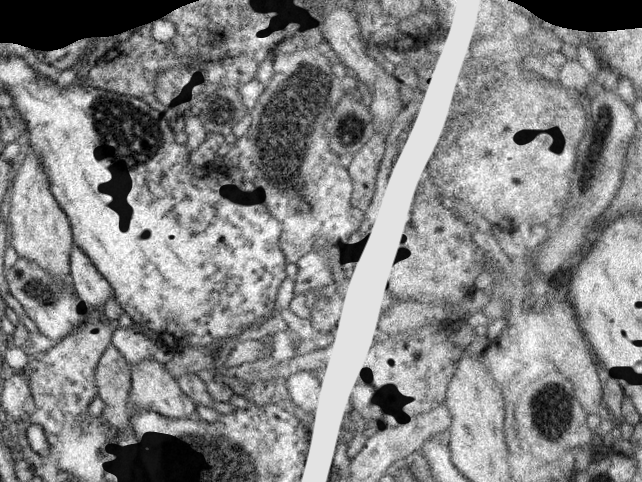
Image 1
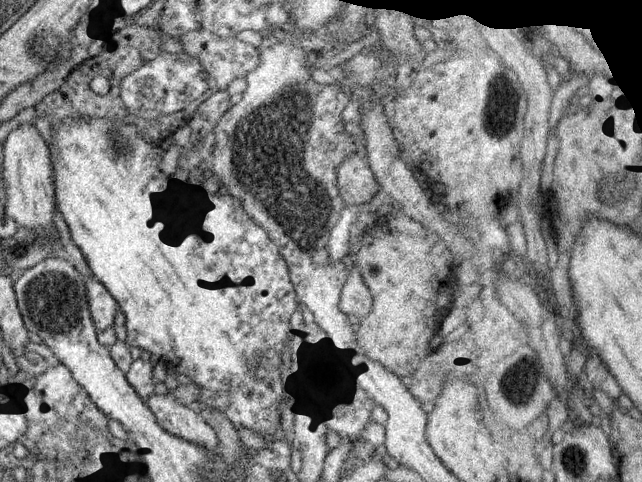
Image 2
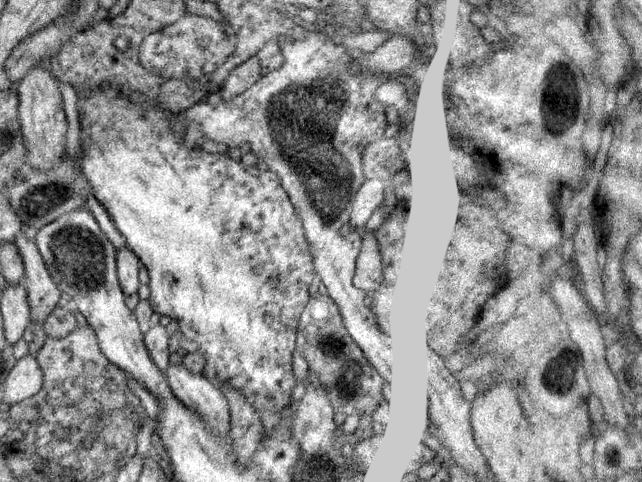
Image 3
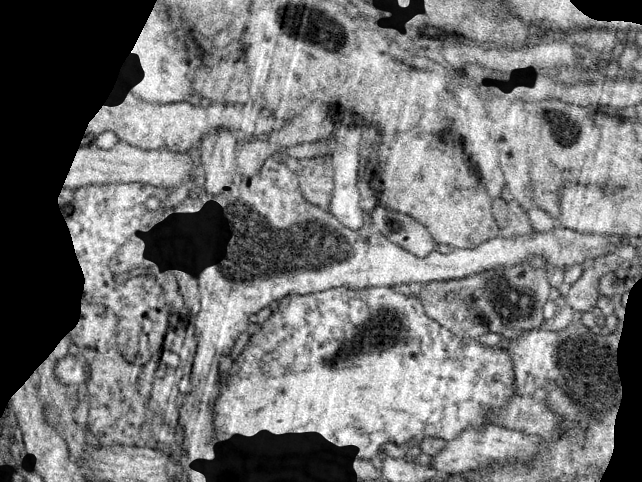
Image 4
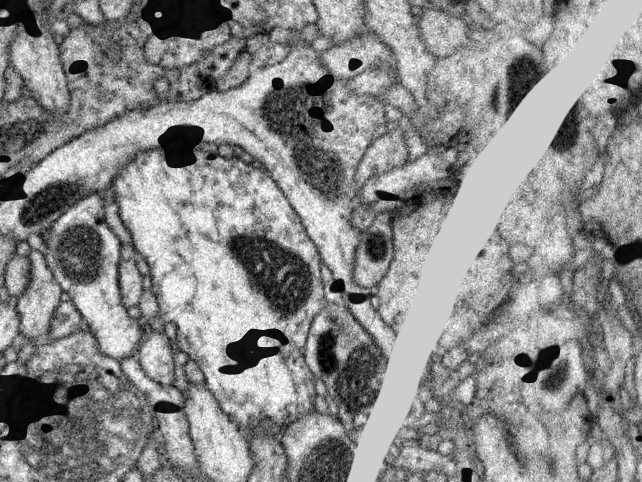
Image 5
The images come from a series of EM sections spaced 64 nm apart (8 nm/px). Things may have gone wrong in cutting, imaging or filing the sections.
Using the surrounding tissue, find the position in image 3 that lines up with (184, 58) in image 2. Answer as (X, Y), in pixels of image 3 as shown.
(212, 21)

